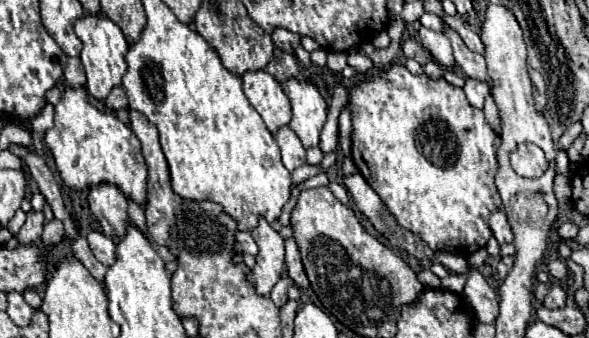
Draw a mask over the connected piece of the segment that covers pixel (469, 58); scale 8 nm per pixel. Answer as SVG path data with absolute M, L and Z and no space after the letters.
M450 26L444 28L444 34L448 36L450 44L452 44L452 50L454 50L454 58L456 58L456 64L460 70L464 70L466 76L470 78L476 78L476 80L486 80L490 84L490 78L486 74L486 62L484 62L484 56L482 54L474 54L466 48L466 44L462 42L462 38L458 36L456 30L452 30Z

